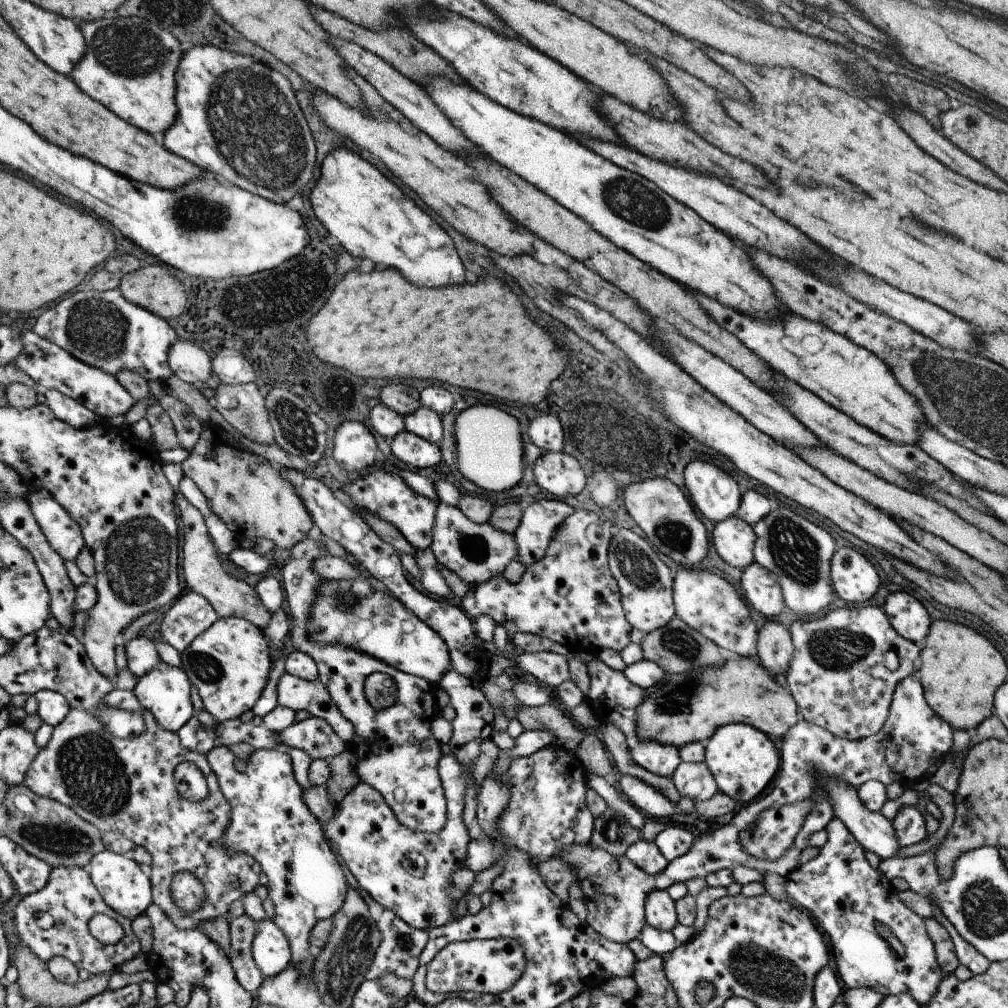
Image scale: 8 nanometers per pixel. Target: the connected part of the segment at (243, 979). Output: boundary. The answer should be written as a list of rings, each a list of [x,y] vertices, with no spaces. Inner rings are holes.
[[[246,914],[229,921],[232,948],[229,959],[239,983],[253,994],[256,994],[265,977],[252,958],[252,939],[256,934],[256,926],[258,922]]]

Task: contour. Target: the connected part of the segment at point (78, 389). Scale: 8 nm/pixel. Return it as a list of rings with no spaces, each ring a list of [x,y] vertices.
[[[34,331],[22,334],[24,350],[15,360],[22,372],[25,372],[34,382],[44,389],[56,389],[87,406],[100,418],[125,415],[135,404],[132,395],[124,388],[115,376],[106,373],[96,366],[90,366],[78,358],[74,358],[67,350],[57,344],[38,336]]]

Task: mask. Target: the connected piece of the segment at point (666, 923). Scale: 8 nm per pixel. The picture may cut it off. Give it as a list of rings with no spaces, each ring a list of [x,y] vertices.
[[[656,890],[646,896],[645,921],[650,926],[671,932],[677,925],[675,901],[670,898],[667,890]]]

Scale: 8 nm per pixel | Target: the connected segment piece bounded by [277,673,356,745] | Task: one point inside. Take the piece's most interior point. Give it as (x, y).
(313, 696)

